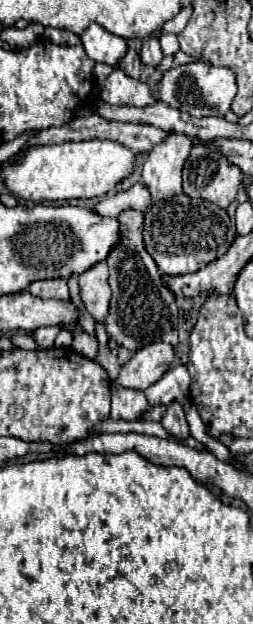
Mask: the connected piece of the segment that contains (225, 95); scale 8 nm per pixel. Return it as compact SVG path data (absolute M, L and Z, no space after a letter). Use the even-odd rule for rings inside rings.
M205 62L173 66L167 72L163 72L159 80L159 100L171 108L189 112L191 116L225 116L235 94L237 94L235 74L229 68L219 68Z

